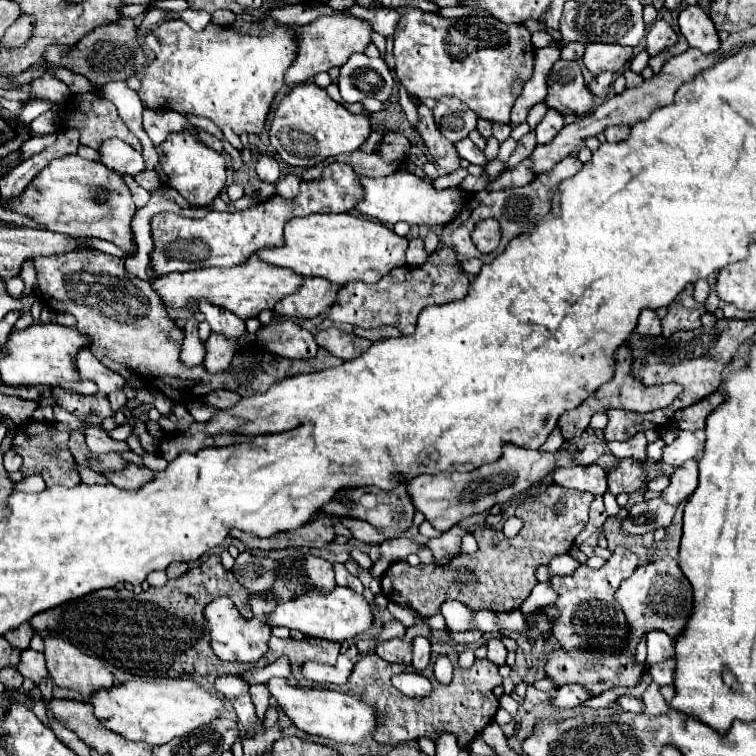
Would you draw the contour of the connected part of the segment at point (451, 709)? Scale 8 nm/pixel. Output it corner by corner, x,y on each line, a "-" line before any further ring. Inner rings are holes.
434,643
432,661
426,667
426,671
420,671
432,683
432,693
426,697
408,697
390,683
390,677
394,673
402,673
406,669
408,667
404,667
400,663
384,661
376,653
364,653
360,657
360,661
356,663
350,679
344,685
336,687
344,693
360,693
360,697
364,697
364,701
376,701
376,705
380,705
380,713
382,713
380,725
376,727
376,733
372,735
378,743
398,745
398,743
406,743
410,739
414,741
420,737
428,737
428,739
436,741
442,733
452,733
452,735
456,735
460,747
468,749
470,741
476,735
480,735
488,723
492,723
492,719
498,711
498,699
492,693
492,689
502,685
502,675
498,673
498,665
494,665
492,661
476,659
470,669
462,669
458,665
458,651
454,645
-
442,653
446,653
454,663
454,679
448,685
438,683
432,673
432,665
434,665
436,657

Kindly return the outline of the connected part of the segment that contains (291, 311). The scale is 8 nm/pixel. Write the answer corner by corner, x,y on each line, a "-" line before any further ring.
304,277
302,287
278,301
274,313
278,317
316,317
336,301
338,289
322,277

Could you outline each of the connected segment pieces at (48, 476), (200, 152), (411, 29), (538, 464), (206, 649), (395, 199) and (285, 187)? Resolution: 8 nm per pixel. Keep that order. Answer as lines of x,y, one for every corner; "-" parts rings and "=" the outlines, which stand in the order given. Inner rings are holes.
28,423
28,427
20,427
12,441
14,451
24,459
20,473
24,477
42,475
48,485
78,485
80,473
76,471
76,461
68,451
68,431
58,431
54,423
=
180,131
168,135
158,147
160,163
156,165
156,171
160,175
162,185
176,189
192,207
208,207
222,187
226,185
226,161
220,153
200,143
192,131
=
400,7
400,23
394,33
394,59
396,59
396,77
408,91
408,95
418,97
456,97
466,107
470,107
480,119
508,123
510,109
518,95
522,93
524,83
532,77
534,69
534,47
530,41
530,31
524,25
506,25
494,17
458,17
442,19
434,13
424,13
412,7
=
504,443
502,457
492,463
484,463
480,469
458,473
458,471
444,471
438,475
418,475
408,483
408,493
418,511
426,515
426,519
440,531
448,531
452,525
460,523
462,519
482,513
490,509
494,503
506,503
508,499
516,497
518,493
528,491
542,483
542,479
556,469
556,457
550,451
532,451
518,447
514,443
=
210,555
200,567
194,567
194,569
188,569
184,575
180,575
178,579
168,579
168,583
164,585
164,587
150,587
148,591
142,591
142,593
134,593
134,591
126,591
126,589
100,589
100,591
94,591
94,593
90,593
90,595
84,595
84,597
80,597
80,599
74,599
74,601
68,601
68,603
64,603
64,605
58,605
58,607
54,607
54,609
50,609
50,611
44,611
44,613
40,613
40,615
34,615
32,619
30,619
30,625
34,627
34,631
50,631
52,635
58,635
58,637
64,637
66,641
70,641
72,645
76,645
76,647
80,647
82,651
86,651
86,649
90,649
92,647
92,655
94,657
102,657
102,659
106,659
110,665
114,665
114,667
120,667
120,669
124,669
124,671
128,671
128,673
134,673
134,675
140,675
140,677
174,677
174,675
182,675
182,673
198,673
198,675
202,675
202,677
220,677
220,675
224,675
224,673
240,673
242,669
246,669
246,667
242,667
242,663
226,663
226,661
220,661
214,653
212,653
212,647
208,645
208,641
206,641
206,631
204,631
204,615
202,615
202,611
204,611
204,605
208,605
208,601
212,601
212,599
216,599
216,597
220,597
220,595
226,595
226,597
230,597
232,601
234,601
234,605
236,605
236,609
246,617
246,619
252,619
254,615
252,615
252,609
250,609
250,605
248,605
248,591
238,583
238,579
234,577
234,573
232,571
228,571
228,569
224,569
222,567
222,563
220,563
220,557
218,555
=
396,171
390,177
378,179
360,177
360,183
364,195
356,201
356,211
380,223
394,225
398,221
404,221
408,225
446,225
452,221
452,217
456,217
456,213
460,213
460,209
464,209
460,187
436,191
428,179
420,179
408,171
=
286,175
282,181
278,181
276,185
276,193
286,197
286,199
292,199
296,197
300,191
300,179
296,175

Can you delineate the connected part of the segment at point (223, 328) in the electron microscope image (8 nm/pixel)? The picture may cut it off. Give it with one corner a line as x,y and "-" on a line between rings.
200,301
198,307
200,313
206,317
212,333
220,333
230,341
238,341
246,333
244,321
240,321
240,317
236,317
234,313
228,313
216,305
208,305
208,301

